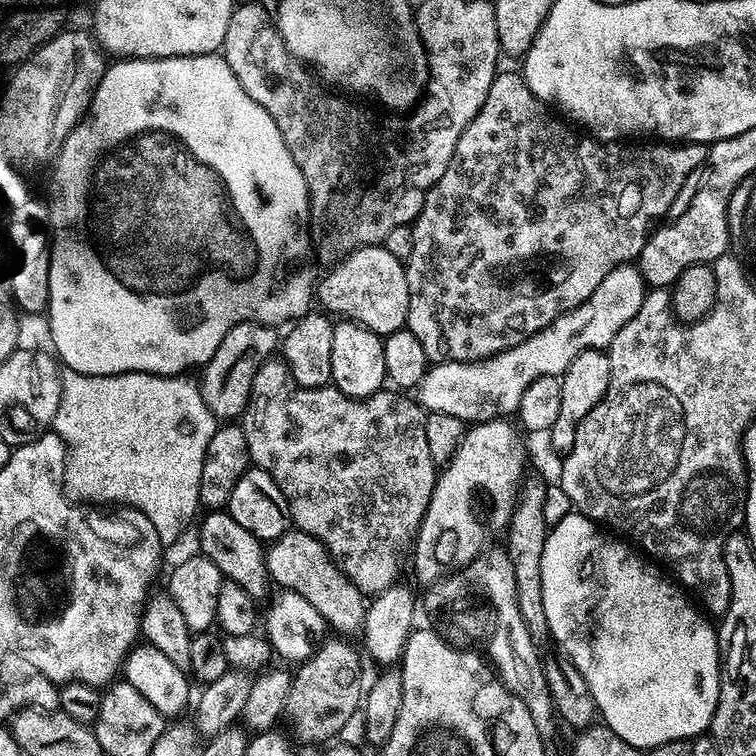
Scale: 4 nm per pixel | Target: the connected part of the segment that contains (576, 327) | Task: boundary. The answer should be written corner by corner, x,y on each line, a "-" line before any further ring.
623,264
598,285
598,290
586,298
574,310
564,312
540,332
526,337
518,346
507,348
497,356
471,362
450,362
432,364
418,386
418,403
428,412
454,414
454,418
469,425
483,424
485,420
508,418
519,413
522,394
526,386
540,376
560,376
586,350
604,350
612,343
614,334
638,314
646,295
646,285
640,277
639,267

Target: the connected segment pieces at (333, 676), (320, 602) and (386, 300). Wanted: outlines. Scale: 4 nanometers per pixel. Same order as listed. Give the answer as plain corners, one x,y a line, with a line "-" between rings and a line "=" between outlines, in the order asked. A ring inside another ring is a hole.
325,639
320,649
295,669
290,694
286,698
286,724
288,720
293,734
304,746
320,746
339,737
342,726
346,726
347,720
350,719
350,714
361,711
362,708
360,656
354,645
344,641
347,639
332,639
=
289,530
286,534
282,534
276,540
271,541
266,552
266,563
271,583
273,585
280,584
276,586
281,589
302,594
302,598
306,598
306,602
310,602
310,606
314,606
314,610
318,610
318,614
322,614
322,618
327,622
329,629
336,631
337,628
340,631
337,633
340,634
348,634
344,632
359,633
363,629
364,618
368,610
366,596
351,577
336,564
332,555
324,548
324,544
318,542
318,538
299,530
=
383,246
360,248
347,257
335,270
323,273
318,284
318,304
329,313
337,312
337,317
355,320
363,328
369,328
380,337
401,331
408,322
410,294
404,273
405,265
390,250

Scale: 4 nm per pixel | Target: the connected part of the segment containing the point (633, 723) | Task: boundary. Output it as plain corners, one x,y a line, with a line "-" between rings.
575,510
566,518
562,518
562,522
549,527
546,546
542,550
542,606
546,606
546,622
551,639
554,638
560,643
559,651
571,658
578,674
582,674
582,678
586,678
586,686
590,686
590,694
596,703
599,719
611,732
618,734
618,738
622,738
622,742
641,750
647,750
671,740
692,740
711,729
712,715
718,706
722,649
717,629
714,624
711,624
713,621
695,603
692,605
688,601
689,593
667,571
664,573
656,565
656,562
641,555
631,543
625,542
615,535
612,537
607,534
612,535
596,521
580,515

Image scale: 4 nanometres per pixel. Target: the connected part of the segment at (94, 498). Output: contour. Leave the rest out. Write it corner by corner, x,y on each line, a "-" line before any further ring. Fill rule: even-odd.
145,372
117,376
63,373
54,431
68,449
62,487
69,500
84,506
137,508
154,522
164,542
178,539
187,530
188,523
197,519
196,508
201,507
202,462
206,458
206,446
210,446
214,424
203,411
196,412
199,383
195,379
184,379
188,378
183,375
150,376

